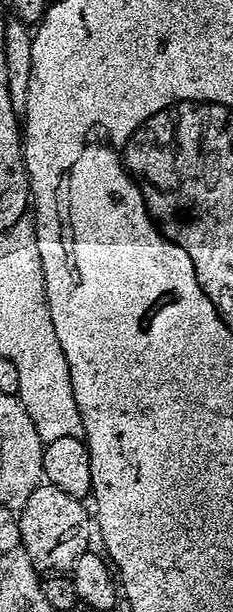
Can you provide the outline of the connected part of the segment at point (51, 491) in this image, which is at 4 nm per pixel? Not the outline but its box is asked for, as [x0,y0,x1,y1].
[17,484,93,572]

